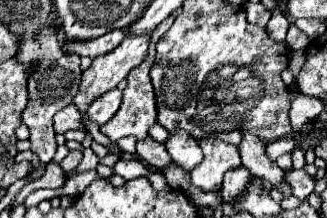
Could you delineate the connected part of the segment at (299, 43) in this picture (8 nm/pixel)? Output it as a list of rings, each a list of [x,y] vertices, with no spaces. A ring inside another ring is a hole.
[[[290,26],[288,36],[286,36],[286,46],[288,50],[304,50],[310,44],[308,36],[304,32],[300,32],[296,26]]]

